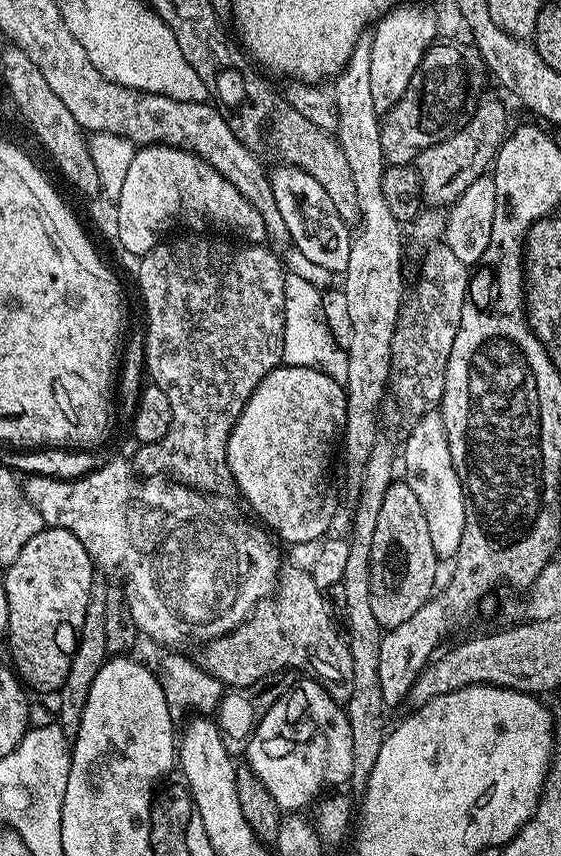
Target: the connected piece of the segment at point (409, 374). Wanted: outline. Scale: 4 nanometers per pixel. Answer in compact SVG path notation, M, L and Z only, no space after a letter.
M437 243L432 252L424 260L420 268L420 281L416 289L403 301L400 310L400 321L396 323L396 333L392 339L392 375L390 392L396 395L396 404L411 418L425 416L439 405L444 393L444 375L446 362L450 358L450 350L454 346L454 334L458 334L458 326L462 322L462 306L468 293L469 265L458 262L454 250Z

